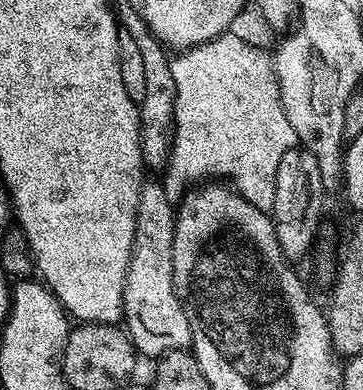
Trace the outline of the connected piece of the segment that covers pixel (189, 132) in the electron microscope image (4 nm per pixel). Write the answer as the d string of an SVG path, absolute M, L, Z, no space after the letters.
M224 34L215 40L199 44L196 48L180 51L176 55L179 57L171 60L173 82L177 82L175 143L171 146L171 157L167 159L161 183L165 194L173 202L182 200L189 186L198 185L208 178L223 178L219 176L227 172L227 156L263 156L264 164L259 160L251 160L247 164L251 171L247 180L255 184L259 180L255 172L264 168L267 174L273 173L281 156L296 147L293 126L289 126L289 118L285 118L272 53L262 52L257 45L231 35Z

